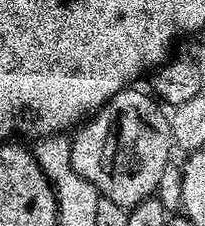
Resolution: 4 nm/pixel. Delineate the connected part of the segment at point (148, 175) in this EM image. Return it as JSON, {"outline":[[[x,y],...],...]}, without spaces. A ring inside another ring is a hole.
{"outline":[[[130,87],[117,92],[103,108],[98,109],[93,116],[88,118],[74,132],[72,141],[70,142],[72,147],[72,167],[74,167],[76,173],[80,175],[80,177],[87,179],[88,182],[91,182],[91,184],[97,189],[100,196],[109,198],[113,203],[118,203],[119,206],[123,206],[128,209],[137,206],[139,202],[143,202],[149,196],[154,196],[156,194],[156,188],[163,179],[163,175],[169,161],[169,153],[170,151],[173,151],[168,114],[164,110],[163,112],[161,111],[162,106],[148,92],[145,94],[141,91],[137,91],[136,89],[137,88],[135,87]]]}

